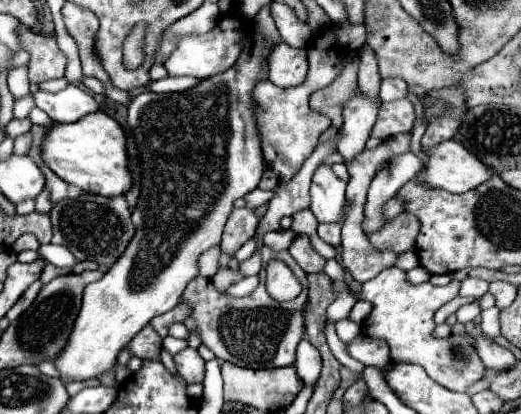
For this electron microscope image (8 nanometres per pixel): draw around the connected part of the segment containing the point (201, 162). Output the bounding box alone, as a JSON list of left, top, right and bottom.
[54,32,270,382]

